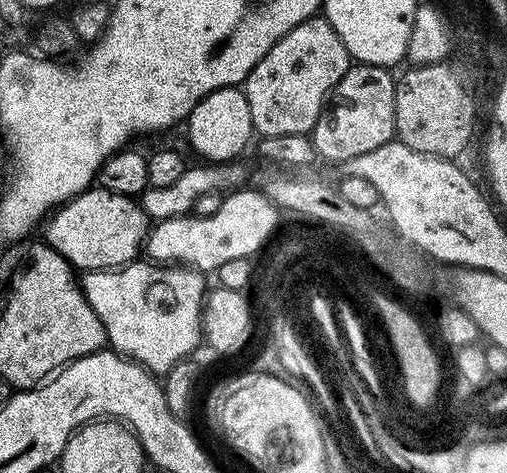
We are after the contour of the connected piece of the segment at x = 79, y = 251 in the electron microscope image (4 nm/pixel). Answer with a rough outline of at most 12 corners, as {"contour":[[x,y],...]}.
{"contour":[[91,186],[45,221],[76,270],[137,261],[148,217],[133,196]]}

